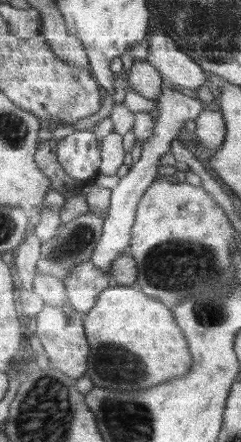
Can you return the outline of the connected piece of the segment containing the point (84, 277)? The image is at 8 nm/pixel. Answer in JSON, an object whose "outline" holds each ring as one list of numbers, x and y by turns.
{"outline":[[91,259,76,263,69,276,62,281,66,284,69,303,83,315,96,305,99,295,110,287,110,277]]}

